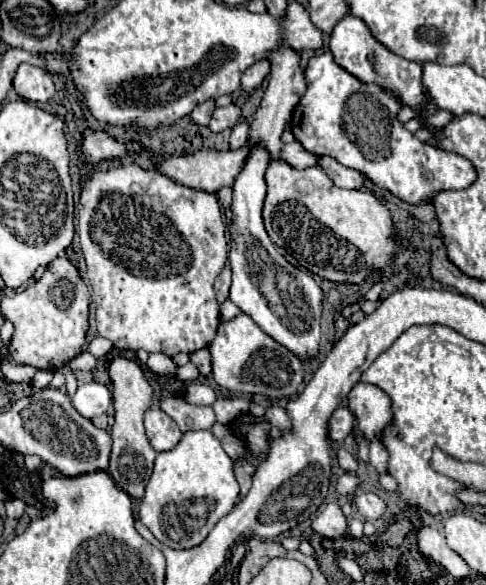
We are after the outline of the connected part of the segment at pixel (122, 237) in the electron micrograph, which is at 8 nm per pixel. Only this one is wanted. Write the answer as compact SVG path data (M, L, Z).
M133 163L119 169L95 171L81 191L79 237L101 337L109 339L119 349L161 351L169 357L211 345L221 323L213 281L227 259L221 207L211 193L189 189Z

